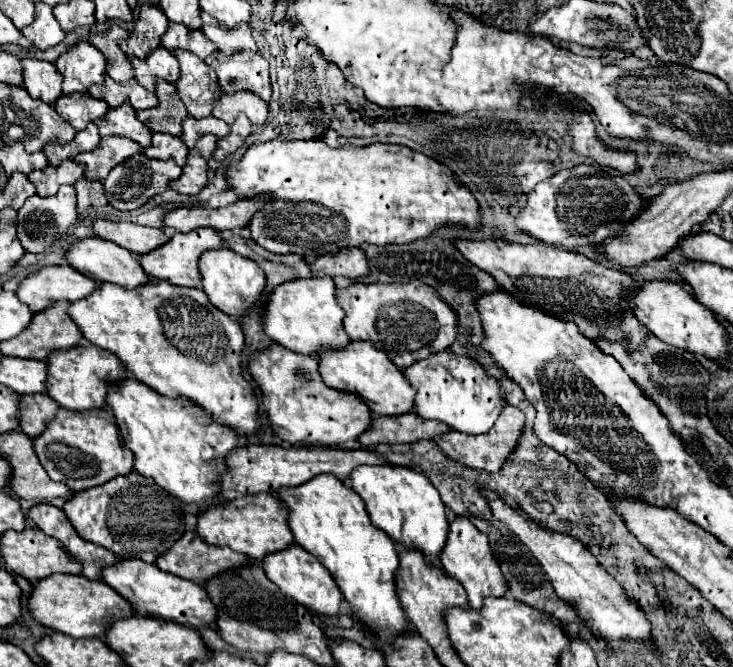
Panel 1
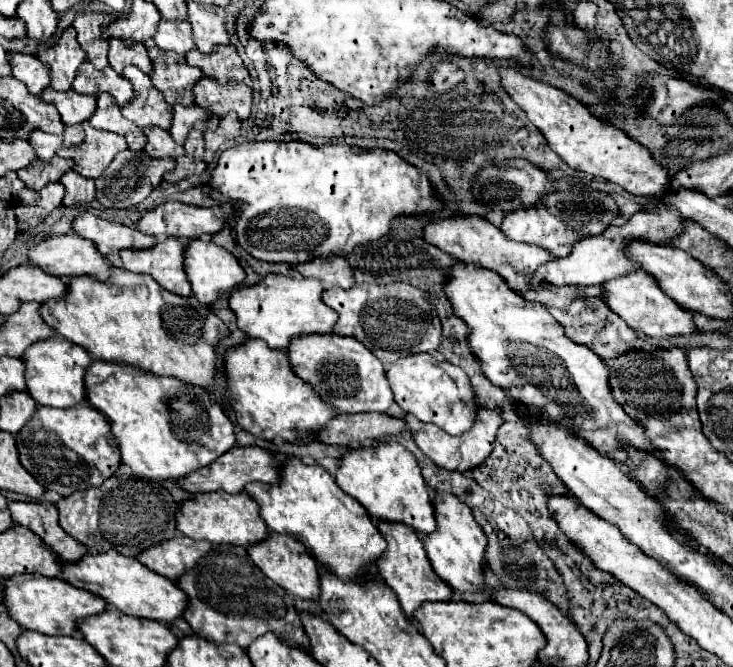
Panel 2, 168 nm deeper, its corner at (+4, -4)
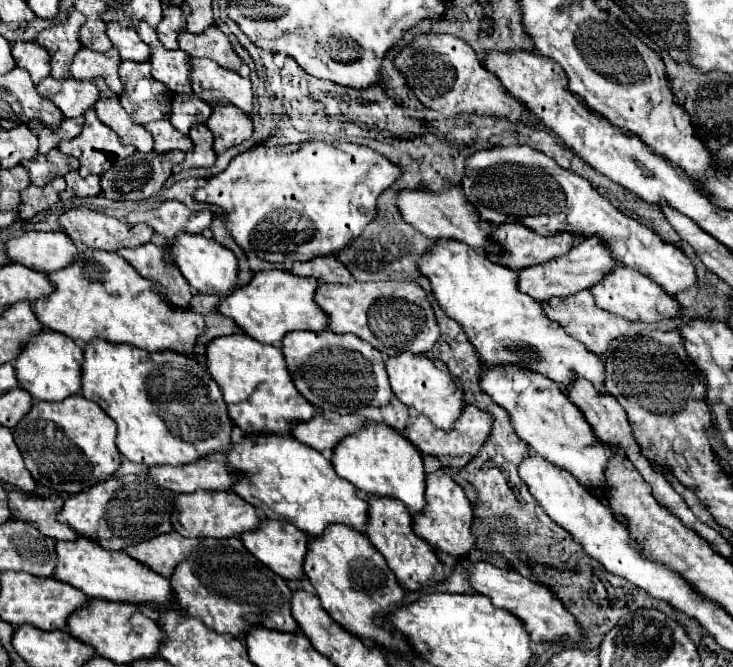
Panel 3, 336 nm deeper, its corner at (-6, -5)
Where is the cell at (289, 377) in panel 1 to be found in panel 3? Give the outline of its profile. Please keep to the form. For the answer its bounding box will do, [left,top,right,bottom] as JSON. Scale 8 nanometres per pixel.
[207,333,315,433]

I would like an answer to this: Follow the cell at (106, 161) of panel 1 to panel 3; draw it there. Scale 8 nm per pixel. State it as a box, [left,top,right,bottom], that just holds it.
[59,109,135,177]

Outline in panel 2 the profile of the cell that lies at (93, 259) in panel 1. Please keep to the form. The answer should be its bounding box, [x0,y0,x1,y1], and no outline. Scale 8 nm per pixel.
[27,232,111,280]

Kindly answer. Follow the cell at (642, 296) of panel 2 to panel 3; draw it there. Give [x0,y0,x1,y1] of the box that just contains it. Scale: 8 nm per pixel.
[591,265,679,323]

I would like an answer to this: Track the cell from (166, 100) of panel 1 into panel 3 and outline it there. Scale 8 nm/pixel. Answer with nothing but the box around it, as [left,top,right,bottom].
[119,61,173,125]

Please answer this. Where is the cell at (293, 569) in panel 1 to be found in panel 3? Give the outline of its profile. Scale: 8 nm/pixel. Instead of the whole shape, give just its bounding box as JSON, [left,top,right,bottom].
[241,519,309,581]

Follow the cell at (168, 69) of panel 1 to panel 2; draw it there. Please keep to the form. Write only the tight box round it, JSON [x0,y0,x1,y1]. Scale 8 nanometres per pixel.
[107,36,153,74]

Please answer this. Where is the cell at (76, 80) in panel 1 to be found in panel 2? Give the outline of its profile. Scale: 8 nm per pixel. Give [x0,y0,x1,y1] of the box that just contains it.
[37,26,87,92]

